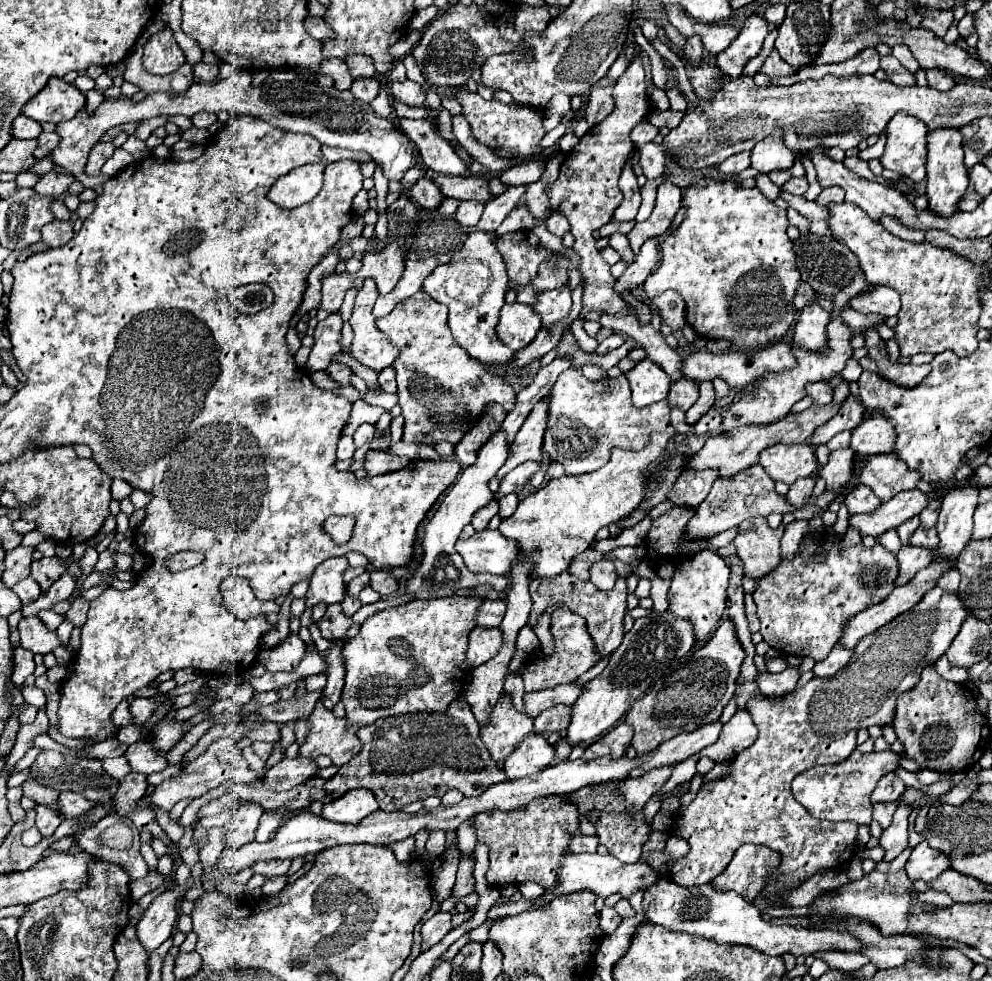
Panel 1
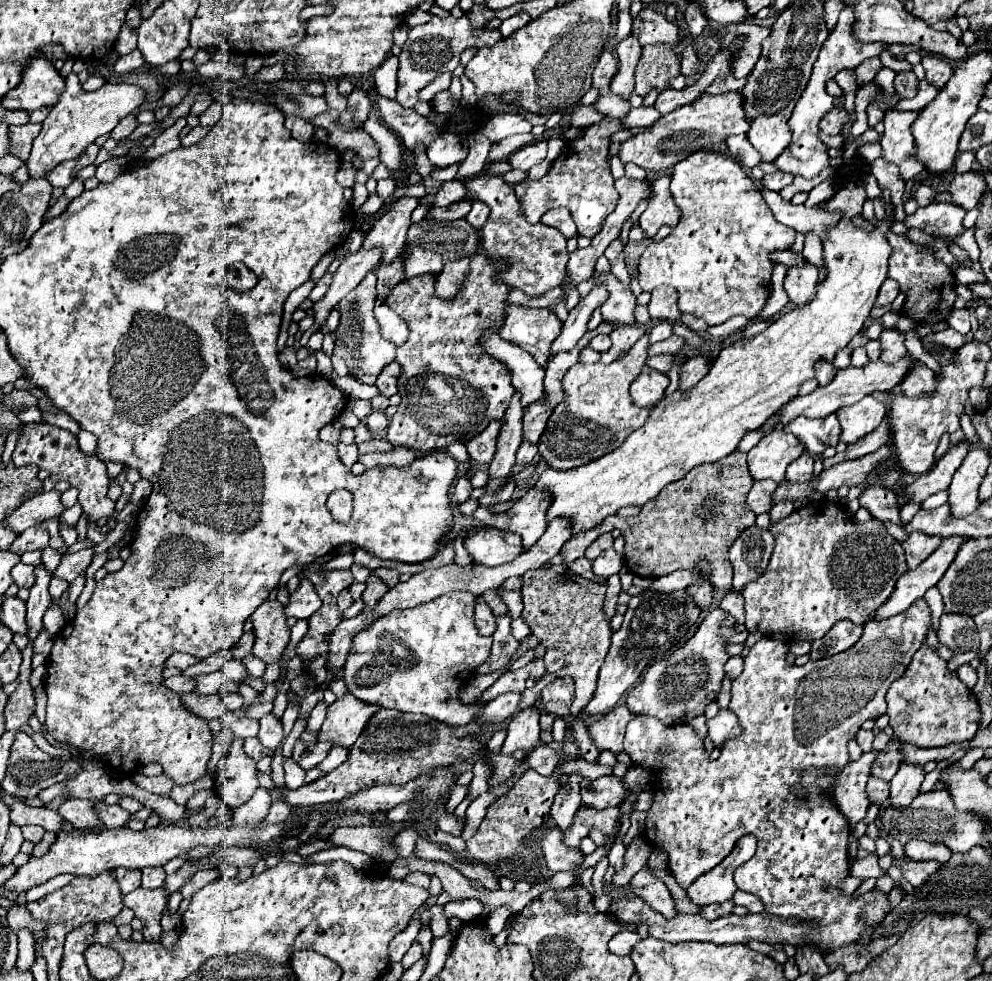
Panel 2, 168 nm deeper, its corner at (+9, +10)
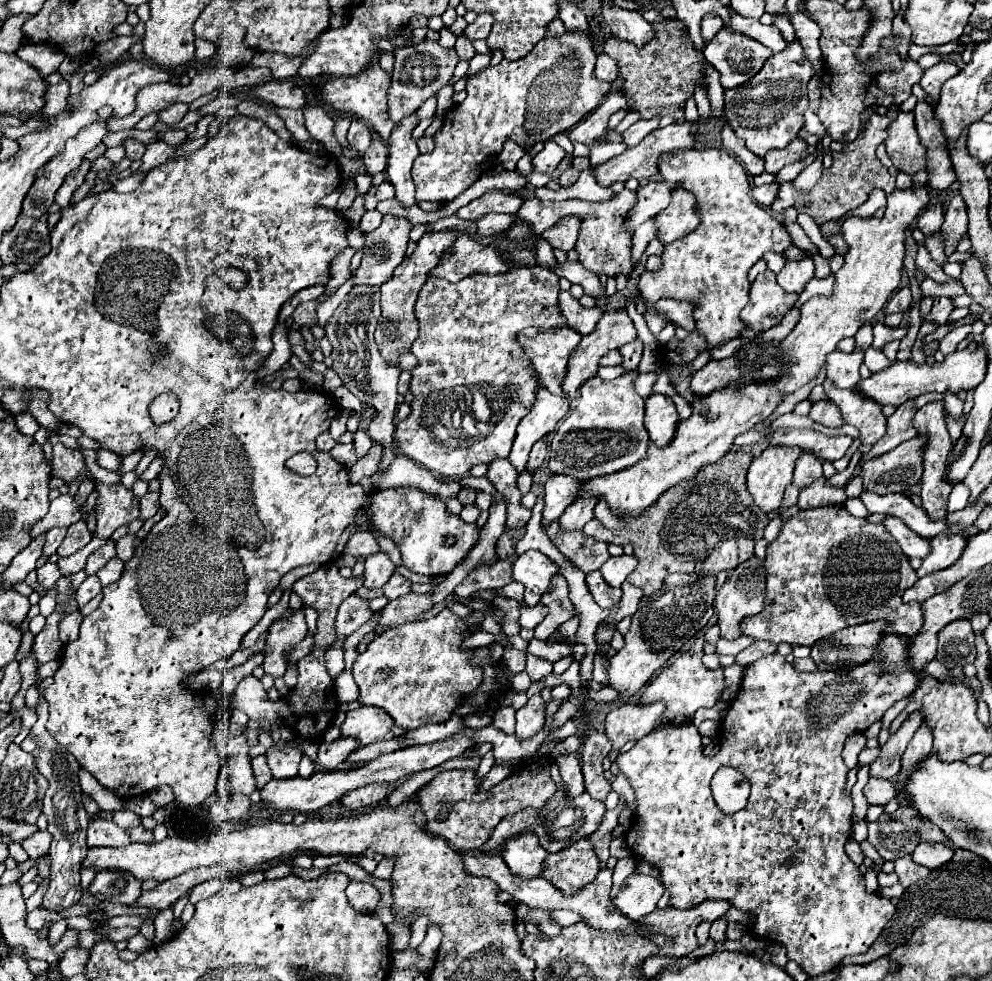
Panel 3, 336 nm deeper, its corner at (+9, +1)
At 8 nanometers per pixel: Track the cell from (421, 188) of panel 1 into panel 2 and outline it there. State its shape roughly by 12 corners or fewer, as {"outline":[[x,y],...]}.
{"outline":[[460,180],[442,182],[434,204],[450,206],[468,198]]}

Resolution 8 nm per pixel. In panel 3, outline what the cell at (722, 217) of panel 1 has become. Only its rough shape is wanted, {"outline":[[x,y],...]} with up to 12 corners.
{"outline":[[680,149],[658,173],[700,225],[640,275],[648,305],[694,305],[710,347],[736,339],[748,271],[790,235],[724,149]]}

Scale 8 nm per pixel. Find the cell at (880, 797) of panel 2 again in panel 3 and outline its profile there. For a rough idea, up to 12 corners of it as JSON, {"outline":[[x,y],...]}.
{"outline":[[870,777],[864,787],[870,805],[896,797],[892,779]]}

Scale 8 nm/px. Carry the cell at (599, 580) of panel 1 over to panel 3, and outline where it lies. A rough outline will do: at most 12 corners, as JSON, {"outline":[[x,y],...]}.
{"outline":[[634,555],[610,557],[600,573],[608,585],[620,587],[636,569]]}

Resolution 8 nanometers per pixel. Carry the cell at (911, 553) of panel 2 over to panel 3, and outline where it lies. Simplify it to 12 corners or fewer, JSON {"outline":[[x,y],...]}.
{"outline":[[948,527],[932,539],[930,557],[918,577],[954,565],[968,537],[962,527]]}

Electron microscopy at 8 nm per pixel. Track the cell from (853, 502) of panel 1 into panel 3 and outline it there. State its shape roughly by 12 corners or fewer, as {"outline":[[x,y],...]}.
{"outline":[[896,517],[884,525],[908,557],[924,559],[930,539],[918,537]]}

